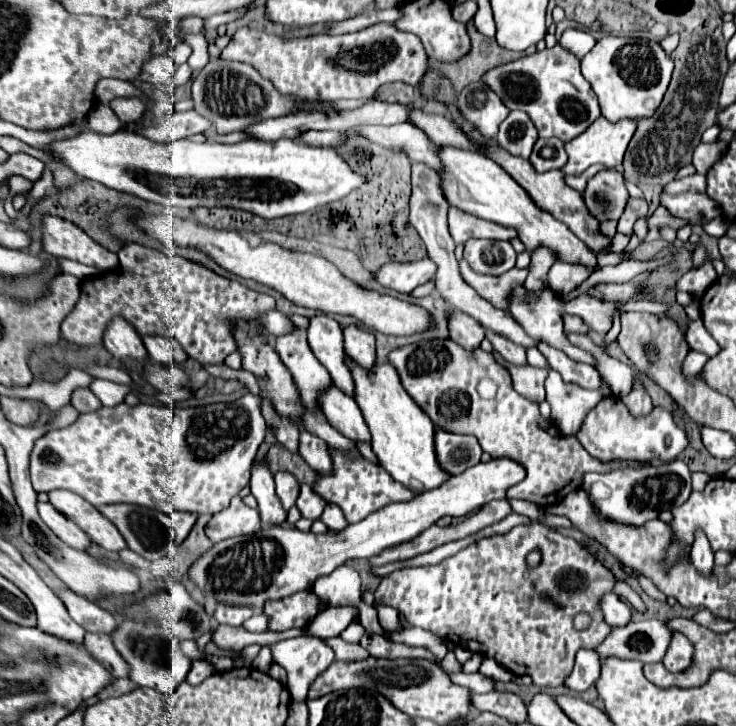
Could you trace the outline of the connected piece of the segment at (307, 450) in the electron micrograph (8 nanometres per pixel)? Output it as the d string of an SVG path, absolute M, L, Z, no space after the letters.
M308 430L300 432L298 452L318 474L328 474L328 470L332 470L332 456L328 454L328 444L314 434L308 434Z

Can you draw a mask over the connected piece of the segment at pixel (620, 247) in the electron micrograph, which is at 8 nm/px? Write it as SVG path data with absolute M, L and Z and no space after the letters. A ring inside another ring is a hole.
M617 232L612 239L610 248L604 250L603 253L621 252L623 251L628 243L630 242L631 236Z

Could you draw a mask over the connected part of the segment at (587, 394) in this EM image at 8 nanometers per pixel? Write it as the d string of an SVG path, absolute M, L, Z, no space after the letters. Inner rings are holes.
M550 370L546 378L546 402L552 408L552 424L562 434L576 436L580 432L580 422L584 422L584 414L600 402L600 394L596 390L584 390L572 382L564 382L556 370Z

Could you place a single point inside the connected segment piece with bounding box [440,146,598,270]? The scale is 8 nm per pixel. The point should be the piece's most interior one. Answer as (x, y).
(474, 182)

